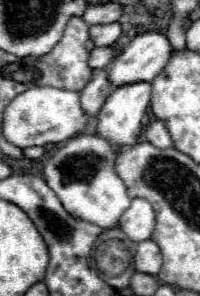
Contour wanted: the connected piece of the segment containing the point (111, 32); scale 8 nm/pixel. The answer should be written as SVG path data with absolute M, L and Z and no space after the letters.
M119 23L93 25L93 27L89 29L89 33L91 33L91 39L93 39L95 47L109 47L109 45L113 45L113 43L119 39L121 27L119 27Z

